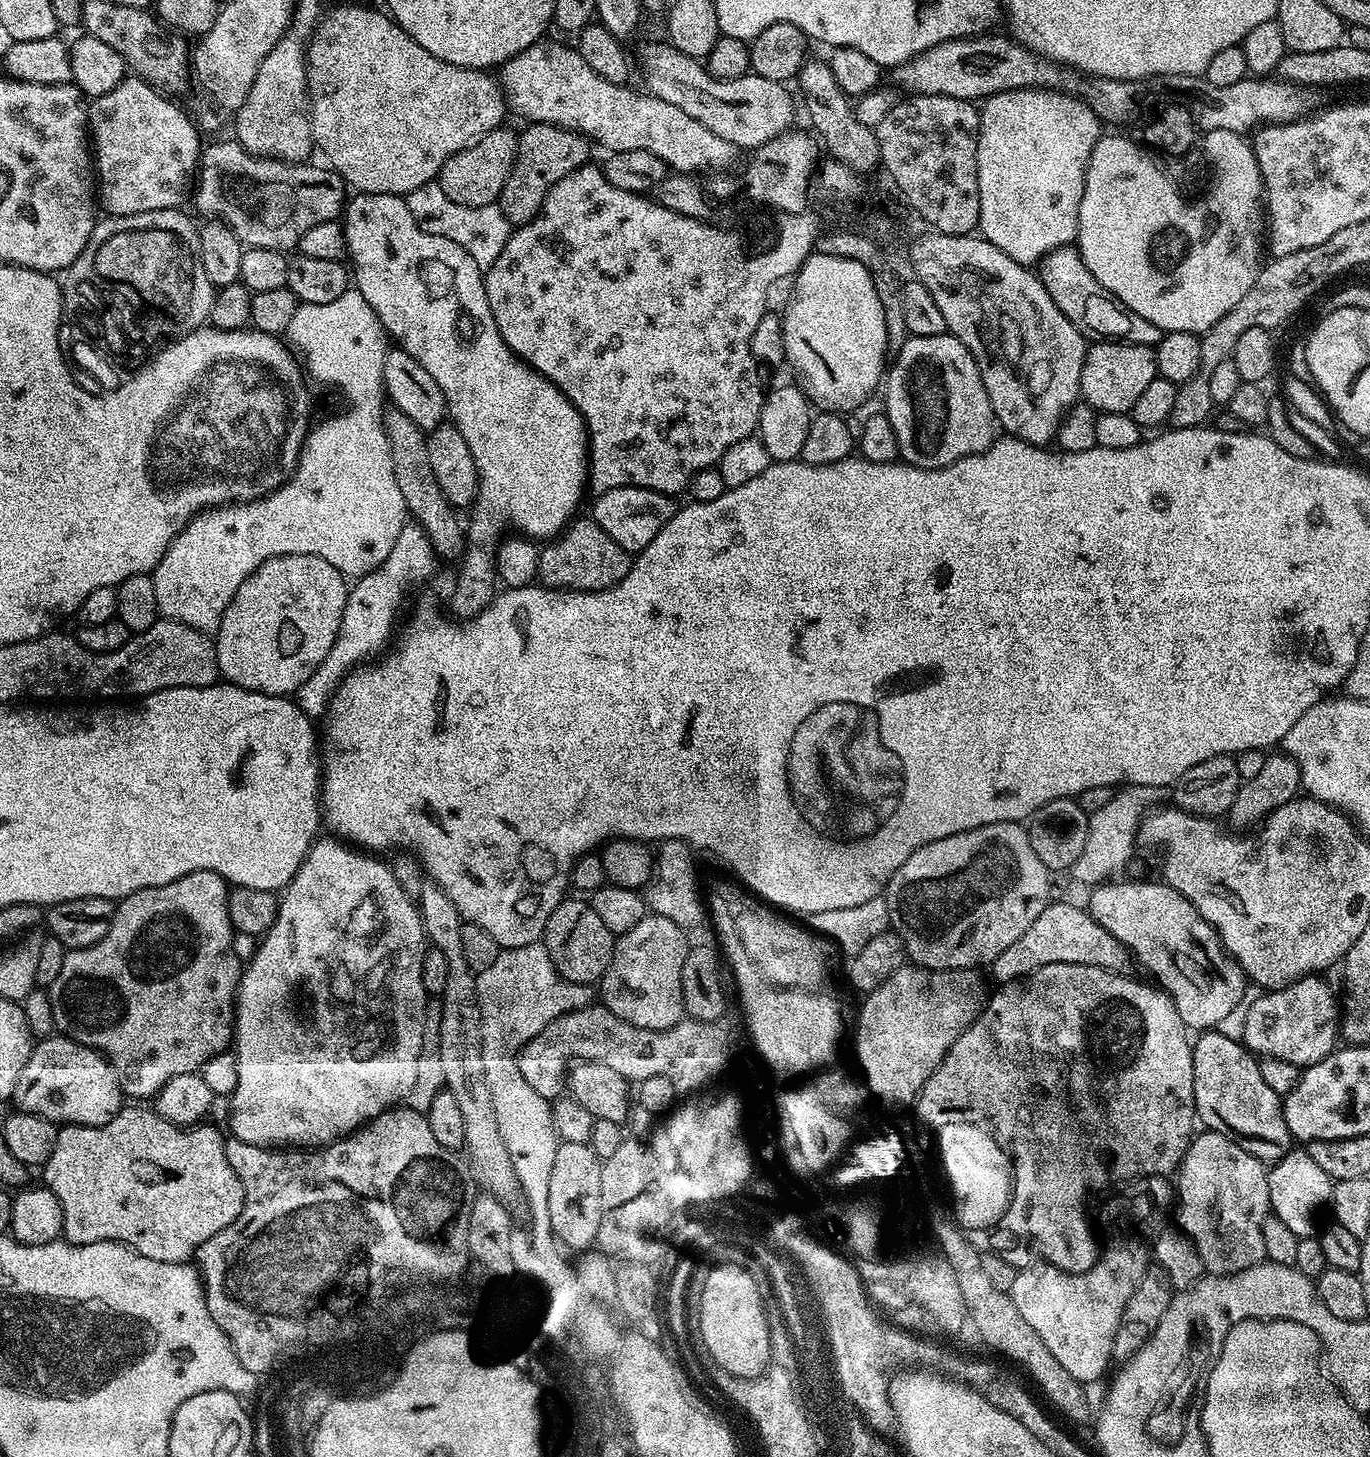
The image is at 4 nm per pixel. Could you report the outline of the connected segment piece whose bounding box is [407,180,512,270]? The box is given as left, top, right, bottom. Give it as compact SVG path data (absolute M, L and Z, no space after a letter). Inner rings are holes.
M436 180L424 183L418 190L409 193L407 201L416 224L424 233L435 234L457 242L458 246L462 246L470 254L481 270L491 268L509 240L512 225L502 214L497 203L482 207L468 207L458 202L451 202L450 198L446 197L439 181Z

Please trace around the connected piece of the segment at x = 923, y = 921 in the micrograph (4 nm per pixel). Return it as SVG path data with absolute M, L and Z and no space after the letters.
M998 822L978 826L974 830L959 832L950 838L942 838L938 842L930 842L914 854L910 854L910 858L906 858L906 862L902 862L902 866L892 875L886 889L888 923L891 931L897 932L902 938L907 959L913 965L933 970L976 968L981 966L980 964L988 966L991 965L994 958L998 958L998 954L1002 954L1002 950L1009 948L1017 938L1022 938L1023 932L1034 923L1034 918L1038 918L1038 914L1042 914L1042 910L1050 903L1051 896L1048 895L1052 892L1052 884L1048 879L1050 879L1048 867L1044 865L1042 858L1038 858L1038 854L1034 854L1034 846L1030 846L1028 829L1023 823Z

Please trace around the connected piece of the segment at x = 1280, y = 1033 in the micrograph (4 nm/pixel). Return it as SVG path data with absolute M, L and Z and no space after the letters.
M1320 974L1303 976L1285 988L1274 988L1263 993L1249 1008L1246 1015L1246 1028L1243 1043L1249 1052L1261 1057L1273 1056L1283 1058L1286 1062L1294 1062L1301 1066L1322 1062L1338 1047L1338 1037L1342 1032L1342 1008L1338 1003L1338 992L1324 981Z

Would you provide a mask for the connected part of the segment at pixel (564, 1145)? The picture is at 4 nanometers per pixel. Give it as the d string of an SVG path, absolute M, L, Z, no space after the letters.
M560 1142L550 1175L550 1198L547 1199L552 1234L560 1244L577 1250L593 1247L602 1226L603 1163L589 1143Z

